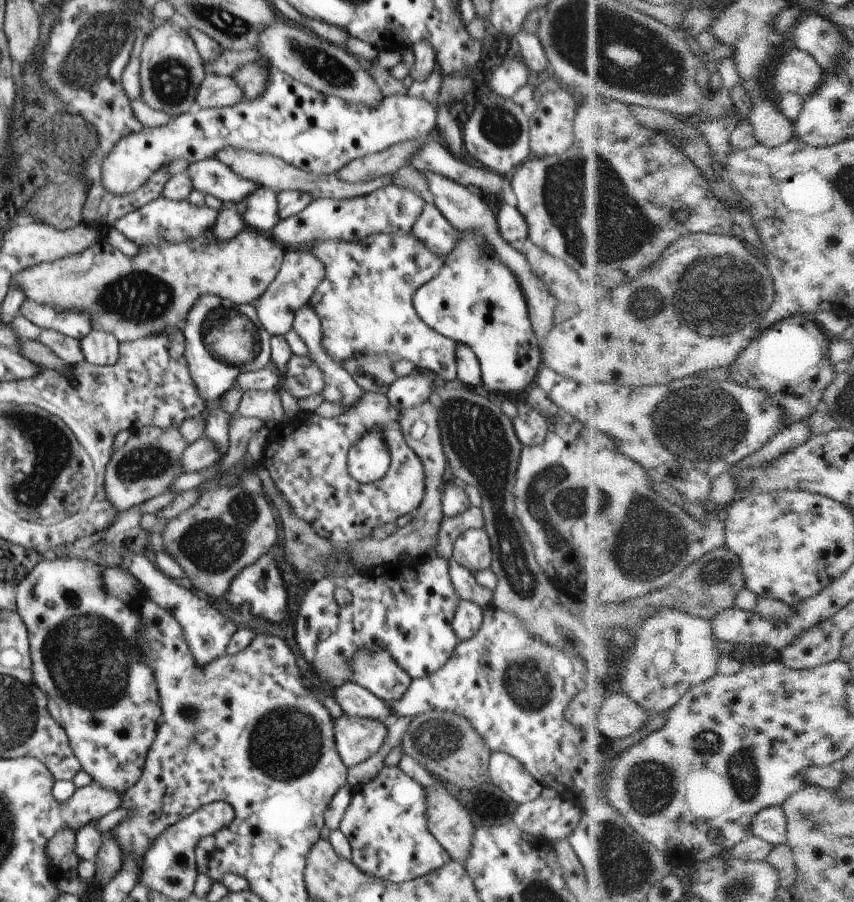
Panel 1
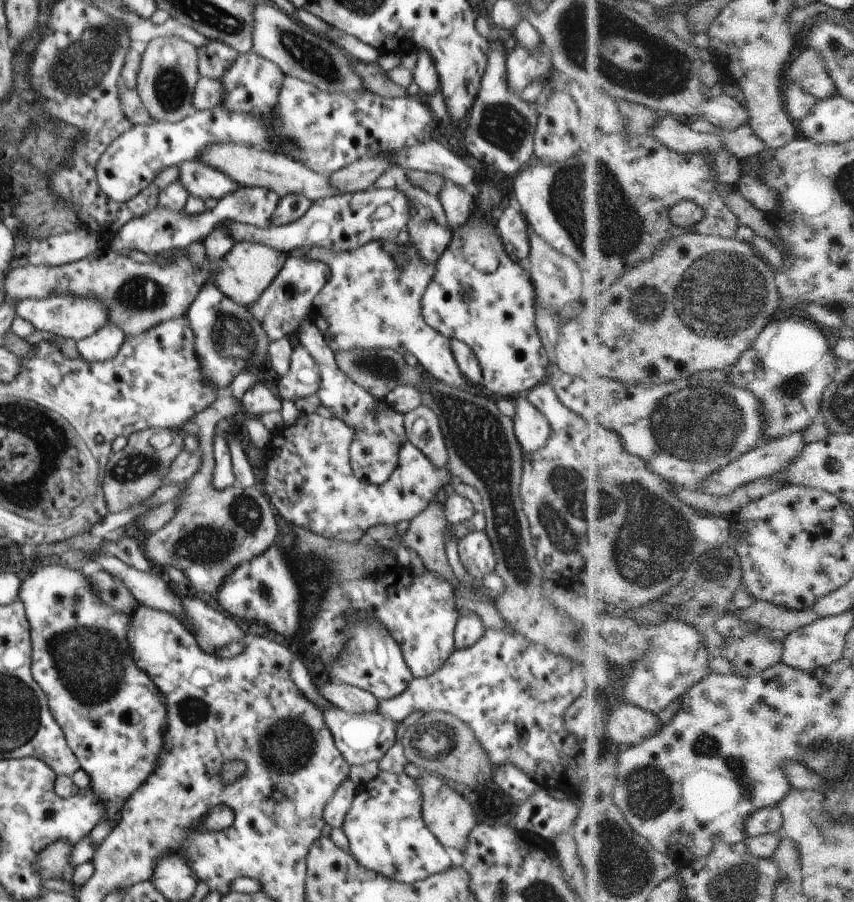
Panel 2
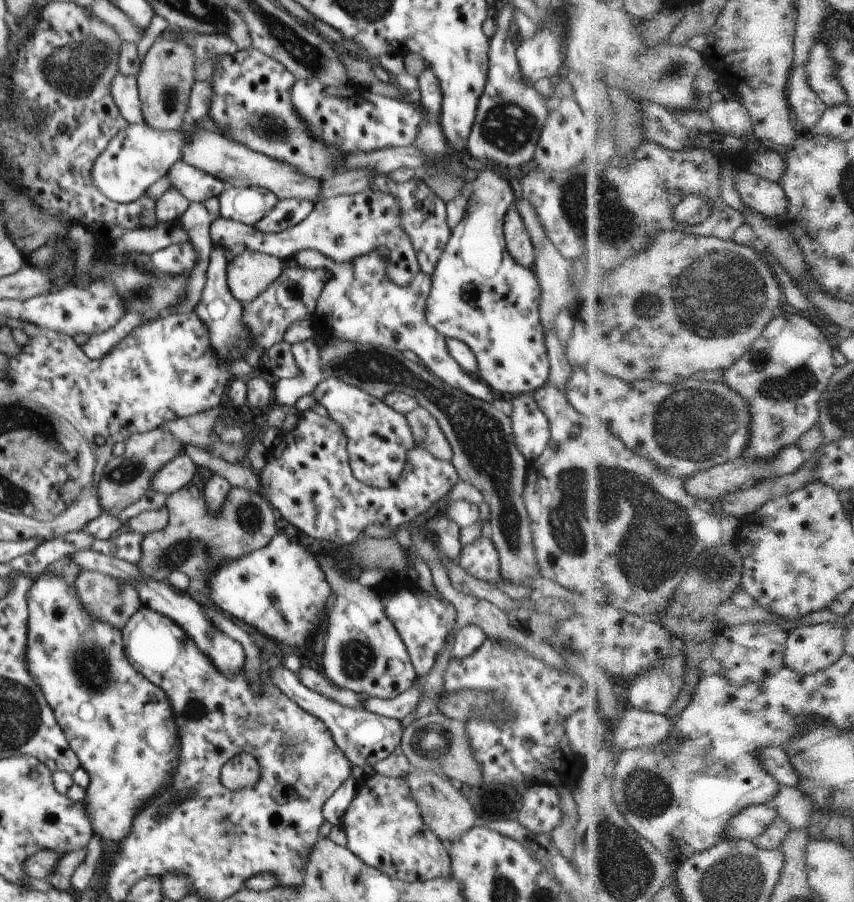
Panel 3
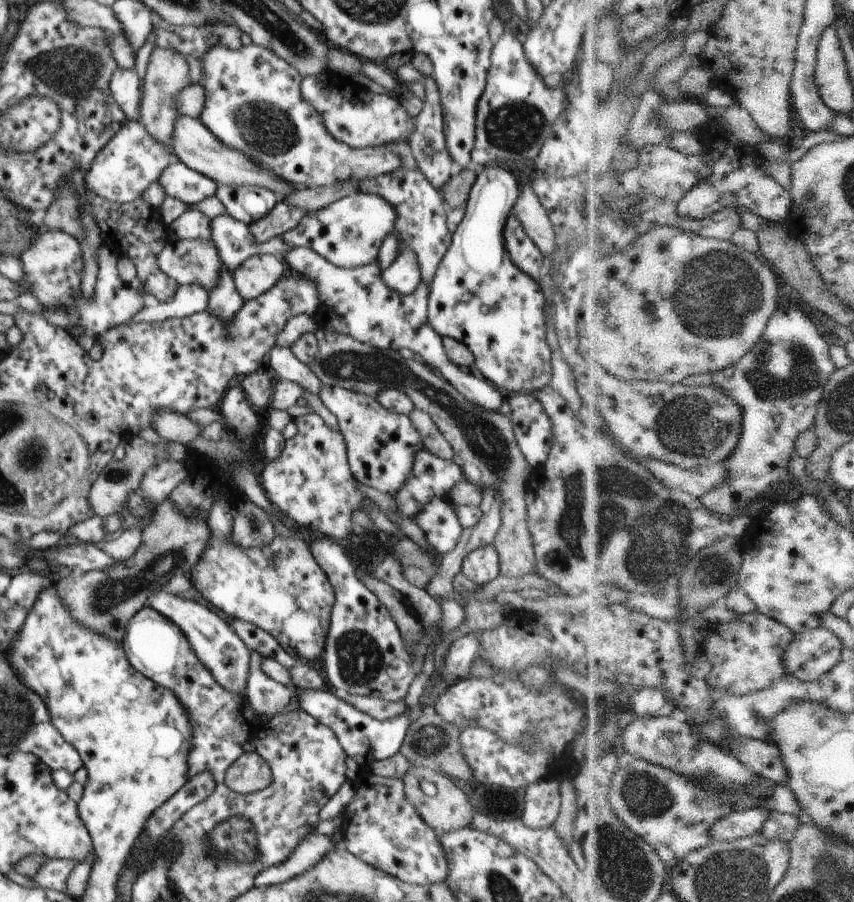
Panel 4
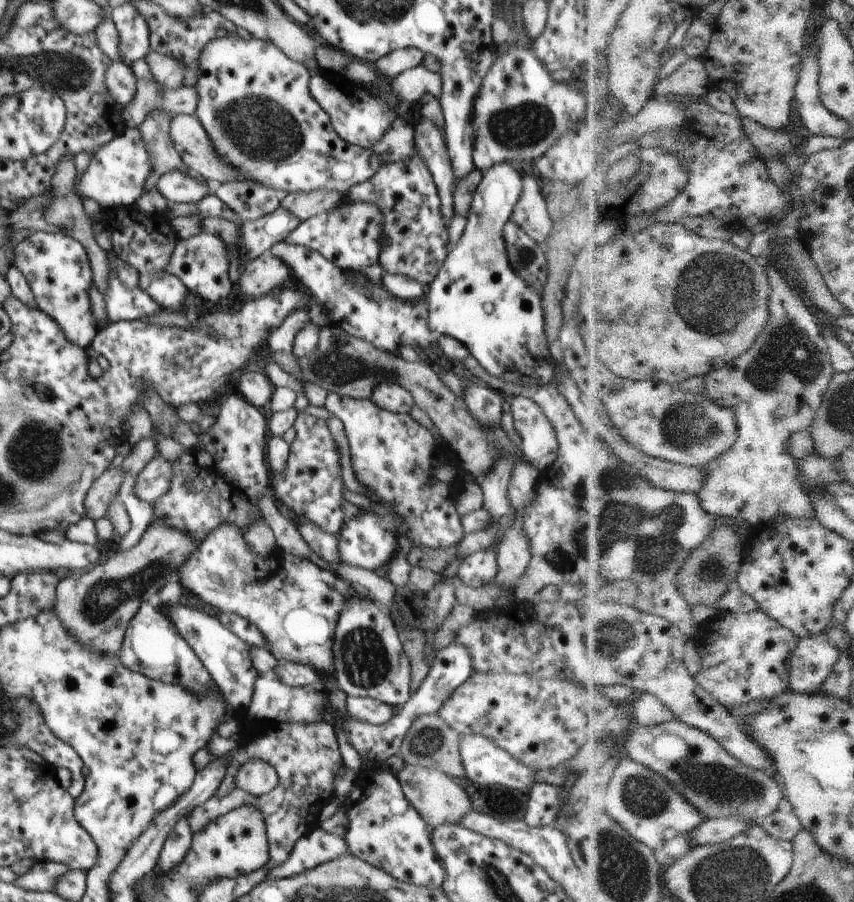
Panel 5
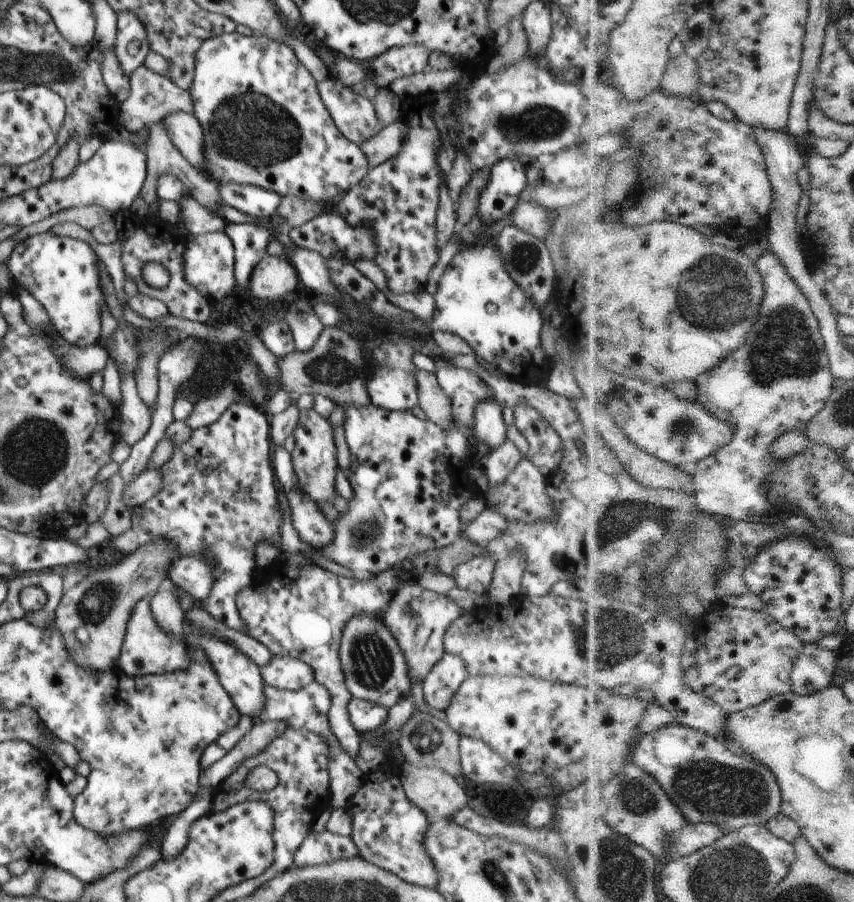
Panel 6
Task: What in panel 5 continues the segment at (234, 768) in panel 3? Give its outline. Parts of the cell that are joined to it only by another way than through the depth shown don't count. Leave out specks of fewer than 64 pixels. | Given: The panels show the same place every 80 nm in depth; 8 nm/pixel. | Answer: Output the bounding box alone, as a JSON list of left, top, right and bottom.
[235,759,279,795]

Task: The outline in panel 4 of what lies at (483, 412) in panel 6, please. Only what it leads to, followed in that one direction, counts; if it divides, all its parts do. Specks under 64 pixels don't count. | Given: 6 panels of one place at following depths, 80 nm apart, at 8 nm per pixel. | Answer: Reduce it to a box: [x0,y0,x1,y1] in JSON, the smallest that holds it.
[282,247,504,412]

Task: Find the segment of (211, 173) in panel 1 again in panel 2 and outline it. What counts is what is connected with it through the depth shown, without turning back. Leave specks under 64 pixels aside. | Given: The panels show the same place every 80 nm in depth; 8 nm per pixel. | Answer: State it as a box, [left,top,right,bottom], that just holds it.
[178,162,242,201]

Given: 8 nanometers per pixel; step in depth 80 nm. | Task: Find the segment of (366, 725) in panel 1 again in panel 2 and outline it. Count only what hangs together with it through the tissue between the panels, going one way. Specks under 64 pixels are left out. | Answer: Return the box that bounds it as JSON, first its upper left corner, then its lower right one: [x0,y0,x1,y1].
[322,708,397,765]

